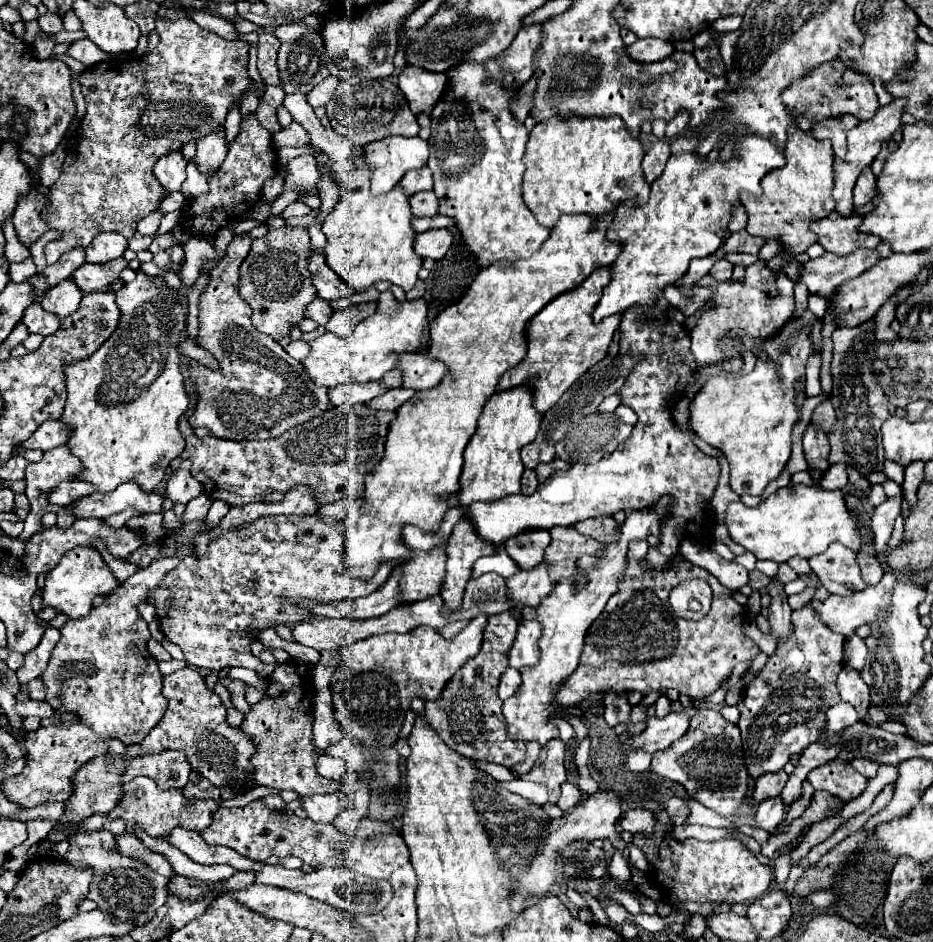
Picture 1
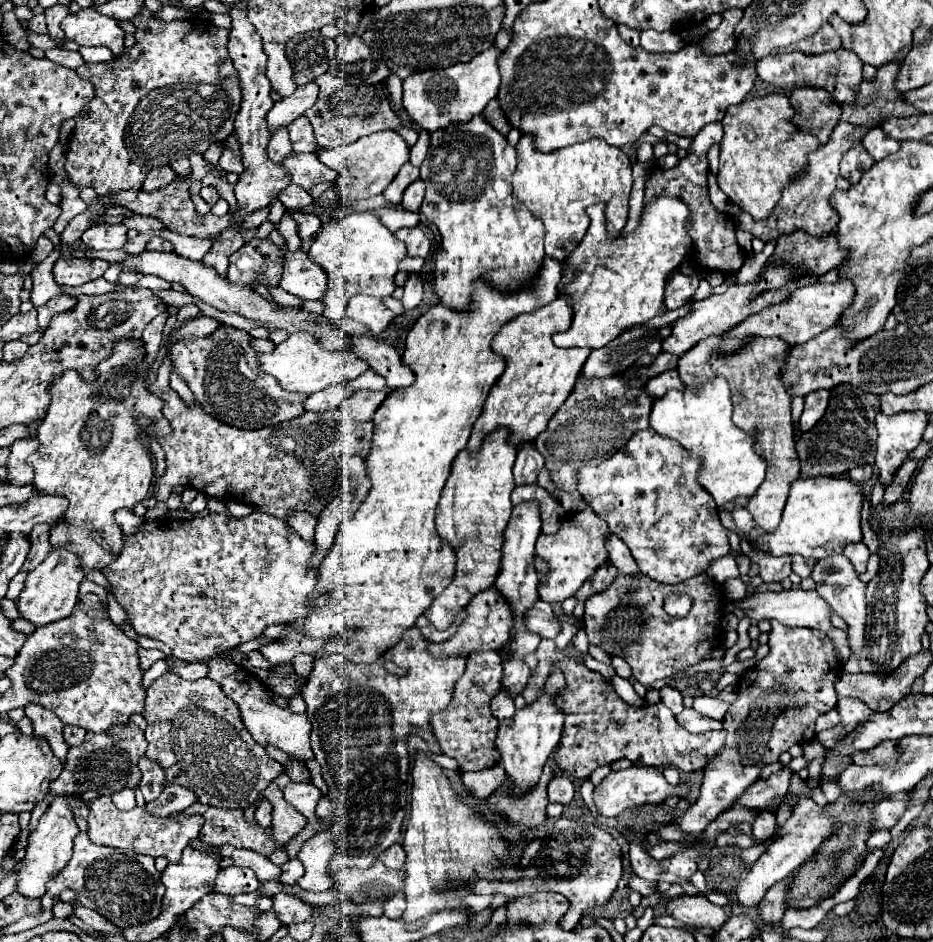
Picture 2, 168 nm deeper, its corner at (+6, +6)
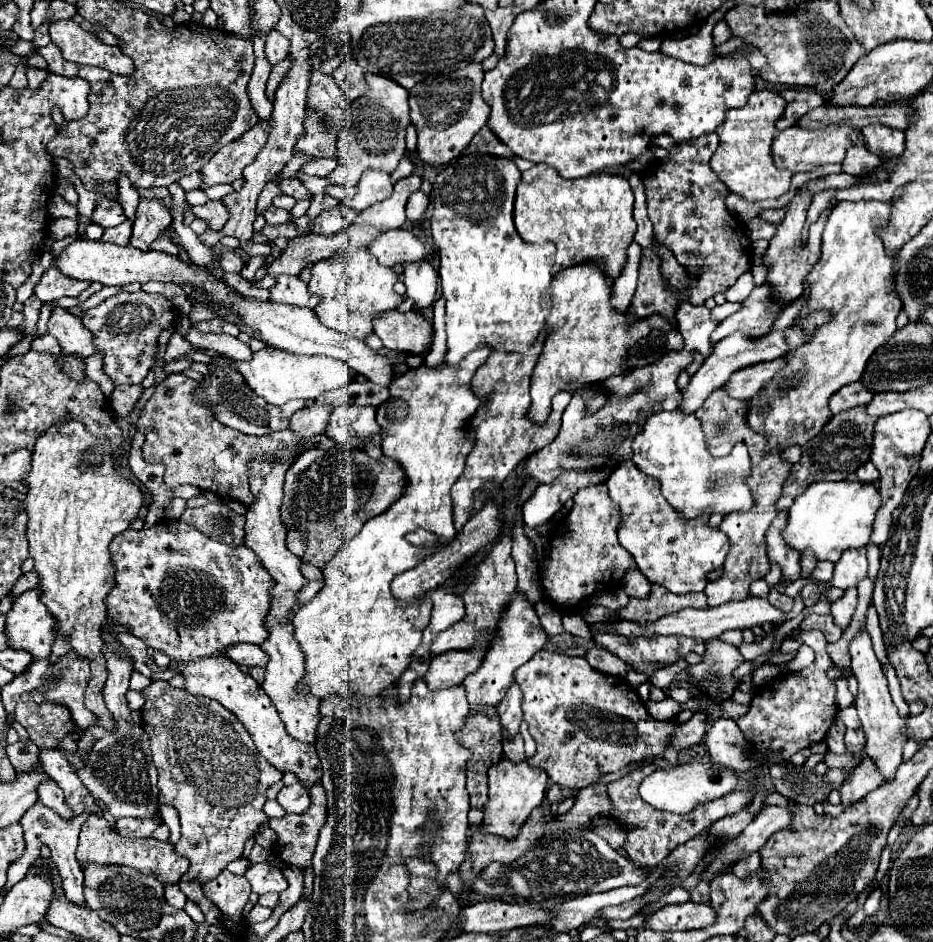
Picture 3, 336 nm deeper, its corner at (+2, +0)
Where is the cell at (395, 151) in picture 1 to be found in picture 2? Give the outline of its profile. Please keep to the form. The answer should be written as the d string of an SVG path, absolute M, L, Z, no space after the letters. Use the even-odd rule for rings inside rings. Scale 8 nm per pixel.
M385 130L385 132L375 132L369 136L363 136L357 142L339 146L335 150L323 150L319 154L319 160L325 166L337 170L337 174L339 174L337 194L341 198L347 198L347 200L371 198L371 196L381 194L387 188L387 184L395 178L399 168L405 162L409 162L409 146L397 132Z

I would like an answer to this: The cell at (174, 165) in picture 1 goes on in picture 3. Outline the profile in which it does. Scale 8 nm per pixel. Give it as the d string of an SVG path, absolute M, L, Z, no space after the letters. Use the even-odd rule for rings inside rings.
M139 202L137 218L133 222L133 234L129 246L137 250L149 250L149 244L161 234L161 230L171 222L171 214L159 202Z

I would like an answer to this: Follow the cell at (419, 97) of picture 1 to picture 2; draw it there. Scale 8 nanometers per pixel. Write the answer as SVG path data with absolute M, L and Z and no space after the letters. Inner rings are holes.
M493 44L467 64L455 64L445 70L423 70L407 76L403 80L403 106L411 120L429 132L435 132L437 128L447 128L451 122L467 122L471 116L483 112L489 100L497 96L501 82L497 60L501 52L503 50Z

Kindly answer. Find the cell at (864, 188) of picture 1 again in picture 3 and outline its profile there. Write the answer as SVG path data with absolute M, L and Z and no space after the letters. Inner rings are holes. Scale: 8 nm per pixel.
M855 142L849 150L847 150L847 156L843 160L843 172L845 174L851 174L851 176L861 176L863 174L863 168L869 166L869 168L875 168L879 166L881 158L877 158L875 154L869 154L869 148L863 144L863 142Z

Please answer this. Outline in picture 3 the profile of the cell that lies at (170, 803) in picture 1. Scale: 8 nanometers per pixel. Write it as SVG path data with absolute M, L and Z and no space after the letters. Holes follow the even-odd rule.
M89 816L79 834L79 846L77 846L77 862L81 862L81 870L89 864L117 864L117 866L131 866L137 868L145 874L157 874L157 880L167 886L167 884L177 884L181 874L189 870L189 860L181 858L175 854L173 844L169 842L157 842L153 838L143 838L143 840L127 840L119 836L113 828L109 828L105 818L99 816Z

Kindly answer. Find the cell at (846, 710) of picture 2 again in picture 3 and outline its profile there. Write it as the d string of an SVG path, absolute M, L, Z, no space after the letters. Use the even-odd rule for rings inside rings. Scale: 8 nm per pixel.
M847 730L845 732L845 746L847 746L847 752L863 750L865 748L865 732L863 730Z

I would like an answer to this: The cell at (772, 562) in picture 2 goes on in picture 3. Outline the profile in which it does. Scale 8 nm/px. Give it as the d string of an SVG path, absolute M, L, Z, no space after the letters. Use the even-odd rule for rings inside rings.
M787 510L777 512L777 518L773 520L773 524L767 530L767 554L771 562L777 562L783 570L783 580L785 582L793 582L799 578L801 574L801 566L799 566L799 554L797 550L793 550L785 538L781 538L781 530L785 528L785 522L789 518Z

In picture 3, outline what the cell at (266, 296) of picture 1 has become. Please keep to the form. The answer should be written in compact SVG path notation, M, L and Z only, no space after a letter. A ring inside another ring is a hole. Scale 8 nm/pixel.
M223 252L217 256L217 260L219 260L219 266L223 268L223 272L241 272L245 266L243 258L237 252Z

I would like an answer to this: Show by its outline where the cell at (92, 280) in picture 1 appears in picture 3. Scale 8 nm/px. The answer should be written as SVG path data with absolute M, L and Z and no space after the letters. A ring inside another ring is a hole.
M51 266L43 272L41 280L33 288L33 294L41 302L51 302L51 300L59 300L63 296L79 296L87 288L89 288L89 282L67 278L61 272L57 272L55 266Z

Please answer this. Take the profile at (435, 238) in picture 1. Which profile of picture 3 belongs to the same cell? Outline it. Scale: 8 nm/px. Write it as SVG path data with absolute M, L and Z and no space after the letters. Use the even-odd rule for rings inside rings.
M403 228L381 234L377 240L369 244L369 252L377 258L377 262L381 262L381 266L425 260L423 244Z

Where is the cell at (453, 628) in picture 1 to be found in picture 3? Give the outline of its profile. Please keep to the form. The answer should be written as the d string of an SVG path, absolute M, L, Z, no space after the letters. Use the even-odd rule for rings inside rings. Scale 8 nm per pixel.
M483 708L477 714L469 716L463 730L459 730L457 736L461 738L461 742L465 740L465 748L473 752L471 760L467 762L467 790L471 796L471 808L483 808L487 804L487 770L489 766L493 766L493 762L499 762L503 754L503 746L501 746L503 738L501 738L501 724L497 718L497 710Z

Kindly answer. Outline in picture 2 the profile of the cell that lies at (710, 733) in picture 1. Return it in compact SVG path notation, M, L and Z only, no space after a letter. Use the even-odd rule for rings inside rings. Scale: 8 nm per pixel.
M541 640L535 650L539 658L537 670L531 674L523 690L525 702L537 700L541 696L541 688L545 678L549 676L555 662L561 664L565 672L567 688L557 696L557 706L565 710L565 726L561 736L561 748L555 752L555 762L561 770L569 772L573 778L589 778L589 774L603 764L611 764L619 758L629 758L635 766L675 766L683 774L703 772L707 764L717 756L721 744L725 742L725 730L709 730L703 734L691 734L675 722L673 712L657 702L653 706L629 706L625 704L617 692L605 684L599 672L589 670L585 664L567 656L565 652L557 652L553 640Z

